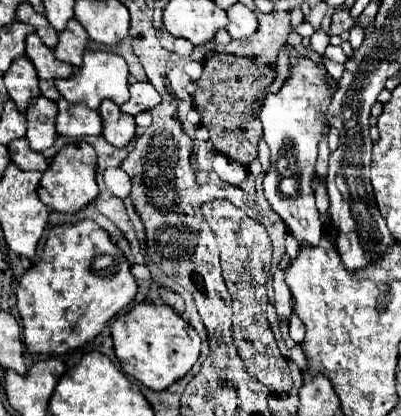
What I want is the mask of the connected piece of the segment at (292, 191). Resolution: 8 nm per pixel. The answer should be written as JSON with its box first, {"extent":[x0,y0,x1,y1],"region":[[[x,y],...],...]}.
{"extent":[260,43,334,245],"region":[[[284,43],[282,49],[290,57],[290,77],[278,93],[270,93],[266,97],[260,111],[264,141],[270,149],[270,169],[264,173],[264,197],[300,243],[306,241],[310,245],[318,245],[322,237],[322,219],[314,205],[312,181],[318,143],[328,127],[326,111],[334,89],[328,85],[330,75],[322,63],[314,63],[308,57],[294,57],[294,47],[290,43]]]}

